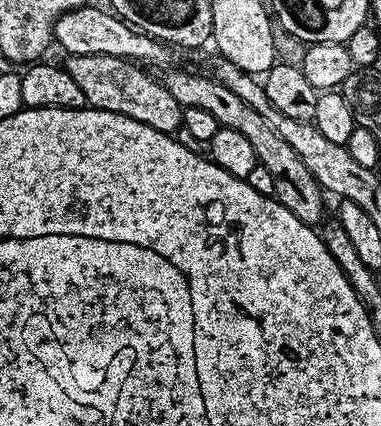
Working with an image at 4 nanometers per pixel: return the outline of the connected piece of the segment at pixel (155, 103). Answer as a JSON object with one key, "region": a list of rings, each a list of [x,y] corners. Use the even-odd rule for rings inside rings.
{"region":[[[70,55],[63,66],[80,86],[90,107],[127,116],[170,135],[182,125],[183,110],[180,103],[157,77],[155,79],[149,75],[143,70],[146,68],[132,60],[105,55]]]}

